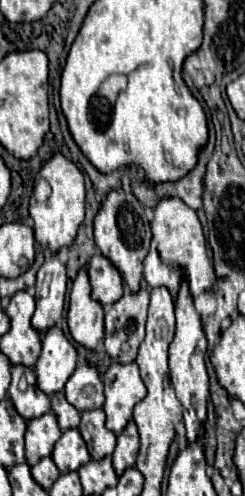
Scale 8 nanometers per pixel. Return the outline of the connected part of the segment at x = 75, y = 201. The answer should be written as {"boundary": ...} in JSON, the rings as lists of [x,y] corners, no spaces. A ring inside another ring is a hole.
{"boundary":[[[55,154],[53,158],[49,158],[39,174],[49,182],[51,186],[51,194],[45,202],[37,202],[35,198],[31,198],[29,204],[29,214],[33,218],[33,230],[35,230],[35,240],[37,244],[49,244],[51,252],[59,252],[63,246],[69,246],[77,234],[79,224],[83,222],[85,216],[85,180],[81,170],[67,160],[63,154]]]}

